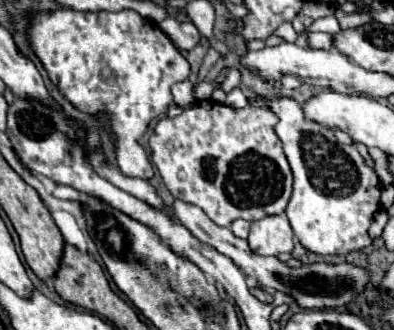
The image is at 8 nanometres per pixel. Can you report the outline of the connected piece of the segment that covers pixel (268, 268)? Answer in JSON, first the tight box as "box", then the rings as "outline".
{"box":[174,200,372,310],"outline":[[[176,200],[174,202],[176,208],[176,218],[204,244],[210,244],[212,248],[216,248],[220,254],[228,256],[238,268],[240,272],[244,272],[244,276],[258,280],[258,284],[264,290],[278,290],[284,292],[288,296],[294,298],[294,302],[302,308],[302,310],[324,310],[324,308],[344,308],[350,302],[356,300],[356,296],[360,296],[364,292],[364,288],[372,282],[372,272],[364,266],[352,264],[352,262],[314,262],[314,264],[302,264],[298,268],[292,268],[290,264],[278,260],[276,256],[260,256],[256,252],[252,252],[248,248],[248,242],[242,238],[236,238],[232,234],[230,228],[222,228],[216,226],[198,206],[186,204]]]}

